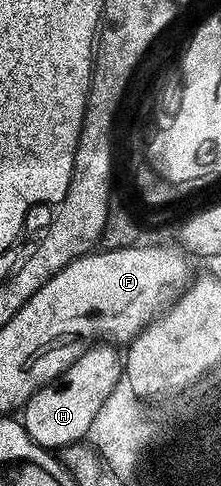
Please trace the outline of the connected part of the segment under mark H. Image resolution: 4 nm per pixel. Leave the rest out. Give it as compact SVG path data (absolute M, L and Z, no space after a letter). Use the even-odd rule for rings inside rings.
M91 344L87 351L76 357L75 363L55 379L49 386L42 386L27 401L21 410L21 421L31 437L39 446L60 448L82 443L87 437L93 418L109 394L113 392L118 378L125 374L125 362L114 345Z

